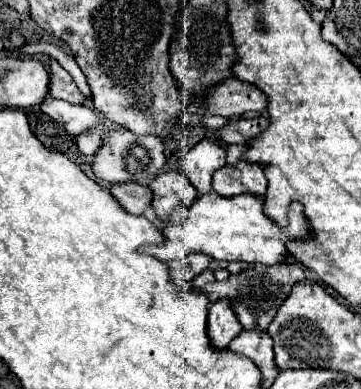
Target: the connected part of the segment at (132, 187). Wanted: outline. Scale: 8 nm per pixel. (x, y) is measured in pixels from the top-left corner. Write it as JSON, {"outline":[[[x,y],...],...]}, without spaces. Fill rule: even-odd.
{"outline":[[[139,183],[113,185],[109,191],[131,215],[143,215],[143,211],[151,205],[151,199],[153,199],[151,189]]]}

